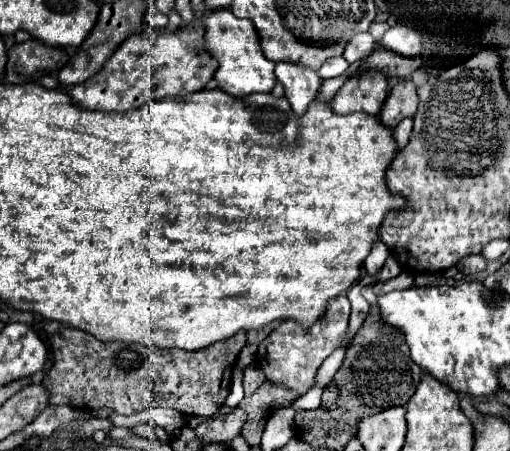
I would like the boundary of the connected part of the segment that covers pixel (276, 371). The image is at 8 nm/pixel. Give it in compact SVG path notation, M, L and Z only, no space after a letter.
M345 295L335 297L327 305L325 317L321 317L313 327L305 329L297 325L295 321L283 321L277 329L273 329L261 343L257 351L255 363L263 369L265 377L289 391L293 391L297 397L307 395L311 387L315 387L315 375L319 365L339 347L343 347L347 339L347 329L349 329L349 313L351 313L351 303Z

